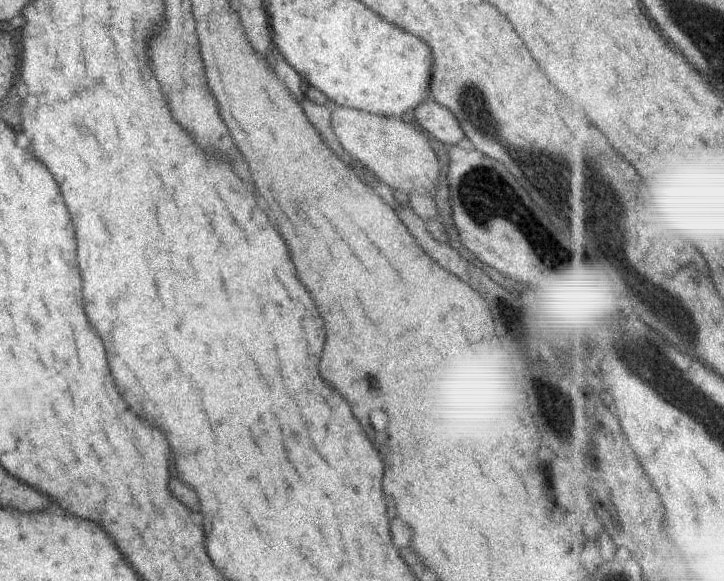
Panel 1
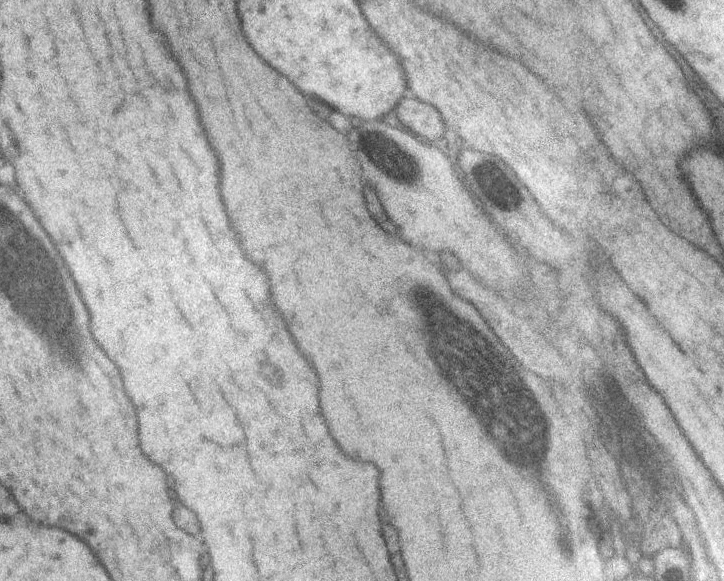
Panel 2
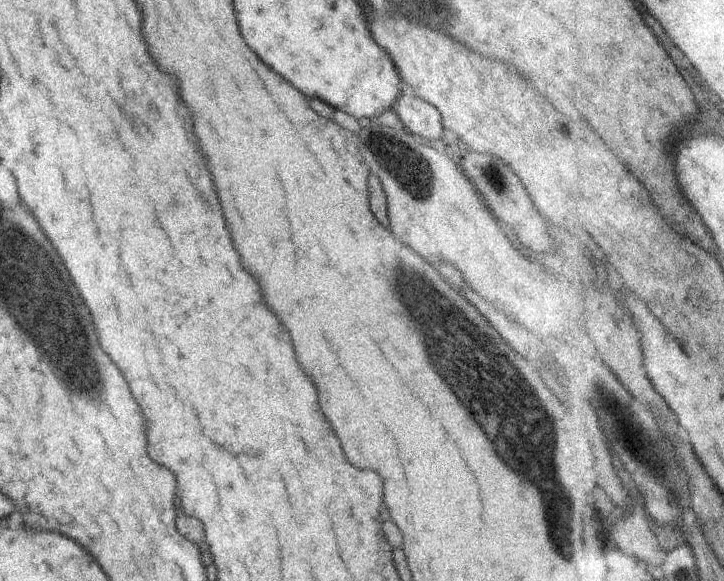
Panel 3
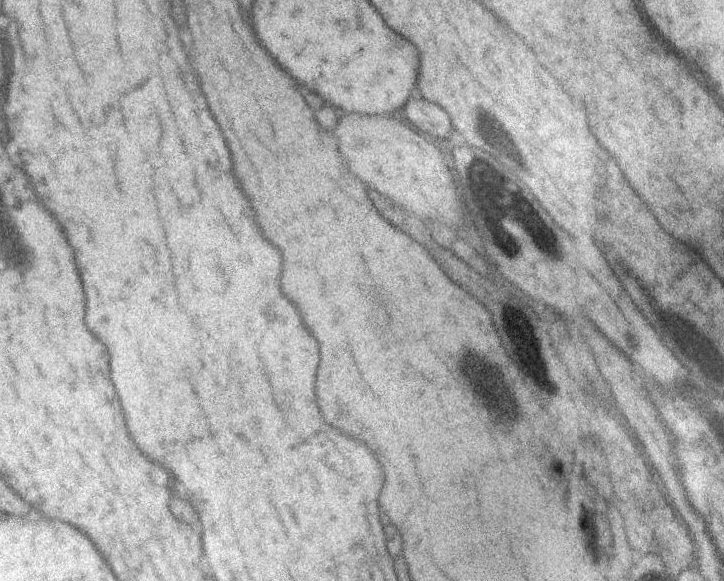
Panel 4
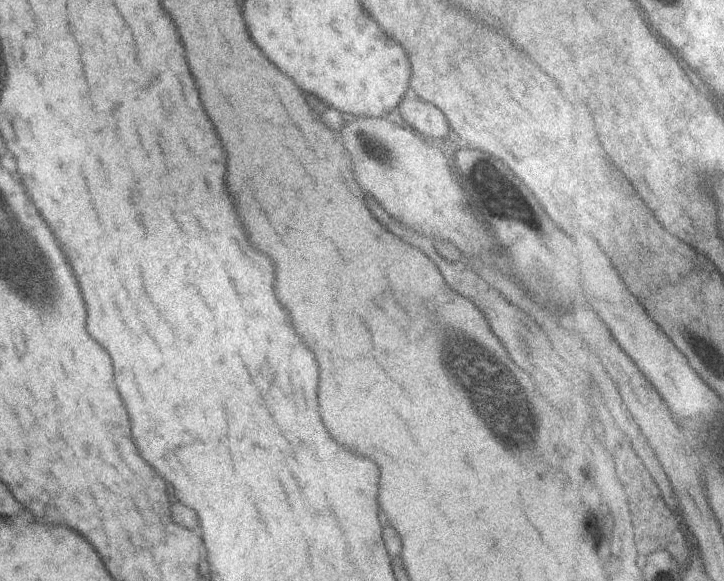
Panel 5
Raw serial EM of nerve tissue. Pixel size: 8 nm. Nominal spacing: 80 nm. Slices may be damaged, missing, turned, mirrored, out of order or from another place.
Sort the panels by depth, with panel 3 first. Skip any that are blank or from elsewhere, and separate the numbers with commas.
3, 2, 5, 4, 1

